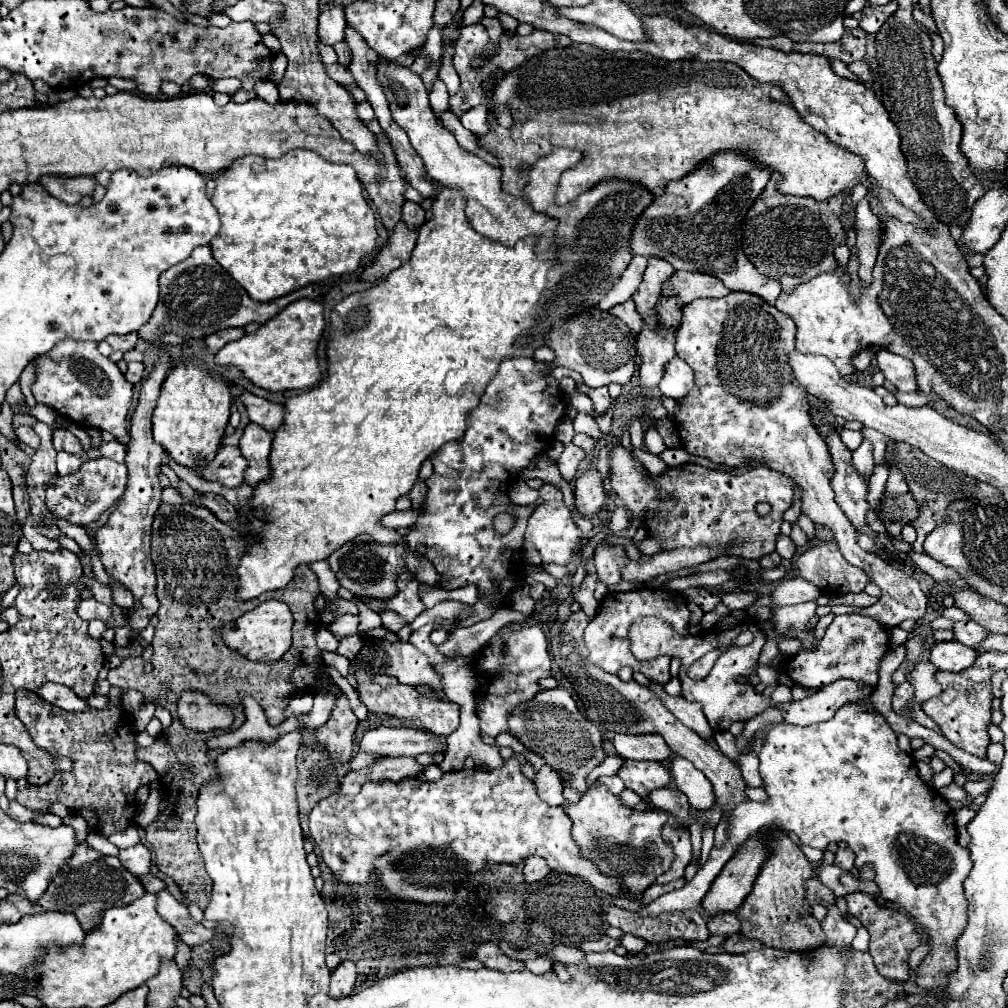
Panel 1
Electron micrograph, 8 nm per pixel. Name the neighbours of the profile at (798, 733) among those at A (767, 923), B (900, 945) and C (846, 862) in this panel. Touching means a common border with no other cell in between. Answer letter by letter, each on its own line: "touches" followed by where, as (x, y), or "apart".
A: touches (782, 830)
B: touches (914, 922)
C: touches (853, 853)

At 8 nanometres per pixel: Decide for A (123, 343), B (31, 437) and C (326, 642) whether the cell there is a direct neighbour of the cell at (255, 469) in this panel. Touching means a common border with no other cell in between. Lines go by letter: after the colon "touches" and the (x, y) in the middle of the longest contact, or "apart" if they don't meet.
A: apart
B: apart
C: apart

